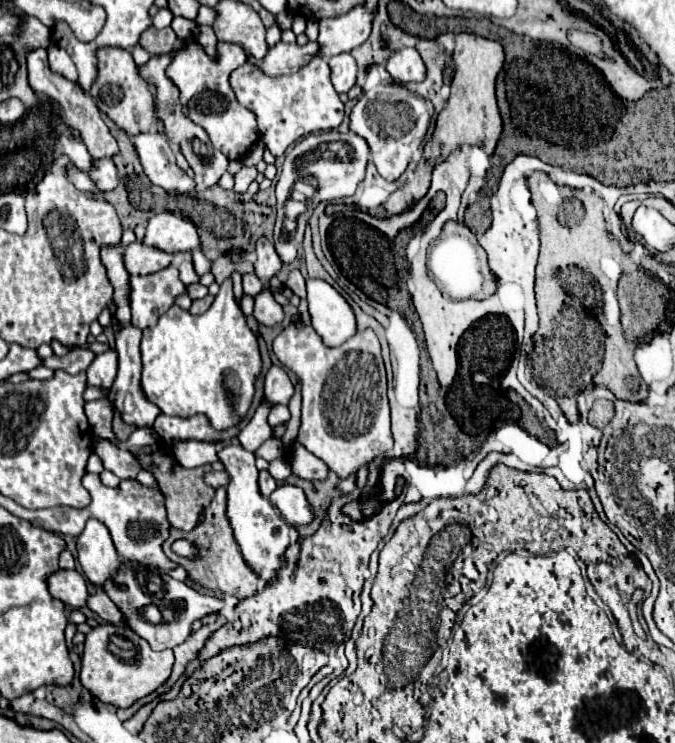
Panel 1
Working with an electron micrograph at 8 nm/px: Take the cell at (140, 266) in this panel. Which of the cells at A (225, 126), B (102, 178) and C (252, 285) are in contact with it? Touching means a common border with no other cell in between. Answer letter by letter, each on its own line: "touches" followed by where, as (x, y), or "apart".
A: apart
B: apart
C: apart

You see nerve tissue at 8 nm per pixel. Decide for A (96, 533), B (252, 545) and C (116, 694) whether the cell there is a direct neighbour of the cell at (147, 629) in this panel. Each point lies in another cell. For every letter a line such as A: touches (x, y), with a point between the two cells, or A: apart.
A: touches (111, 575)
B: apart
C: touches (144, 639)

